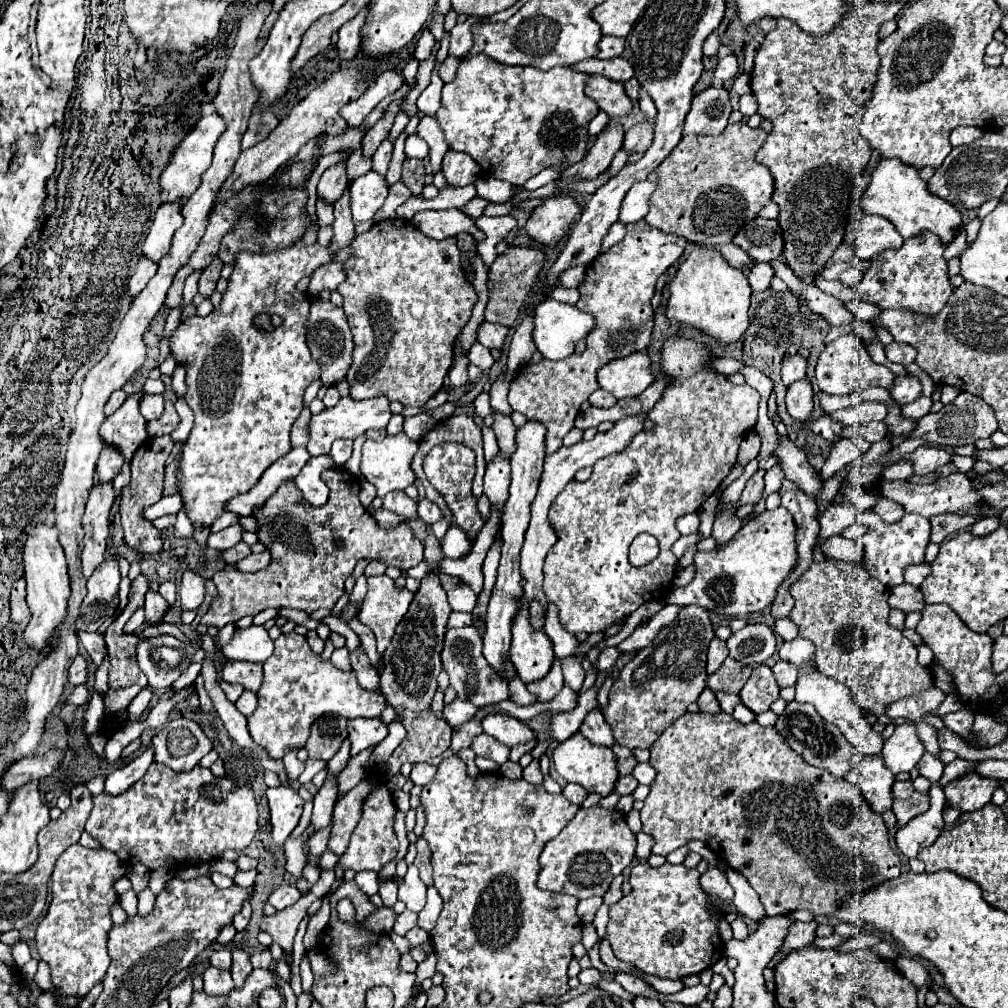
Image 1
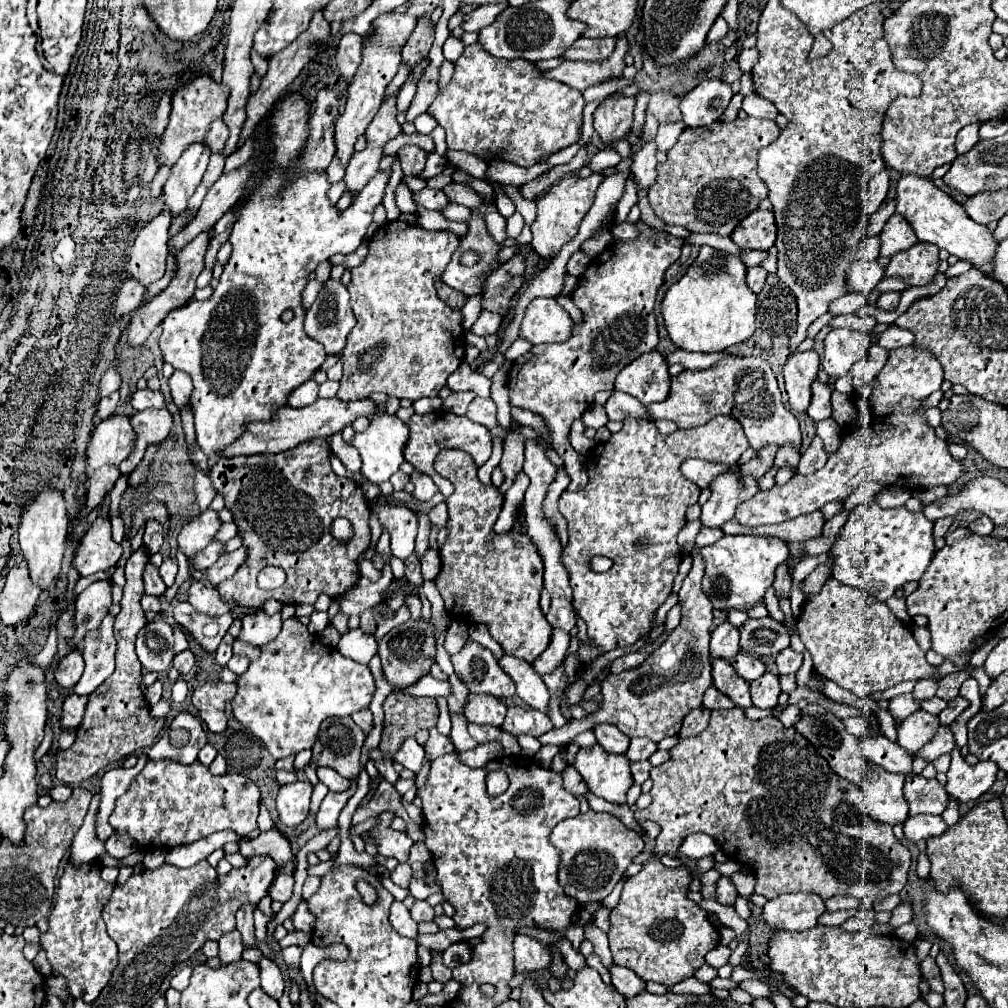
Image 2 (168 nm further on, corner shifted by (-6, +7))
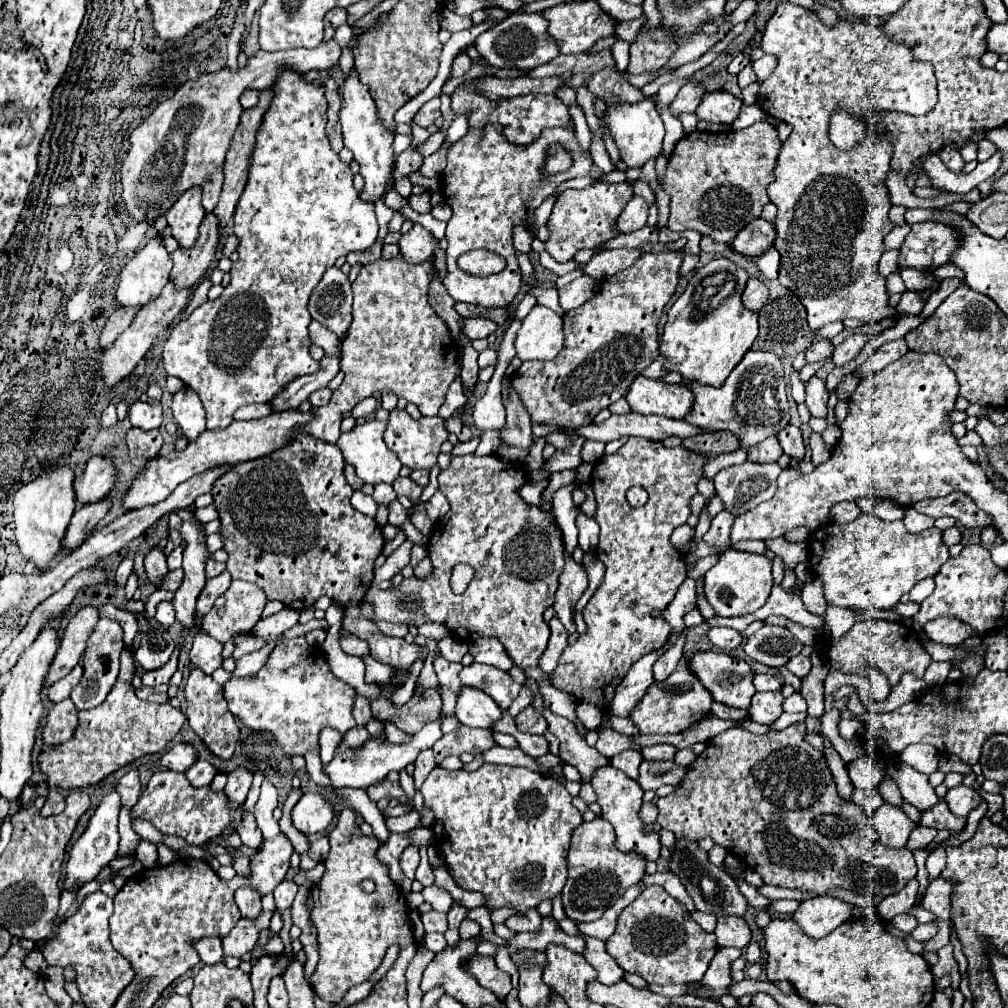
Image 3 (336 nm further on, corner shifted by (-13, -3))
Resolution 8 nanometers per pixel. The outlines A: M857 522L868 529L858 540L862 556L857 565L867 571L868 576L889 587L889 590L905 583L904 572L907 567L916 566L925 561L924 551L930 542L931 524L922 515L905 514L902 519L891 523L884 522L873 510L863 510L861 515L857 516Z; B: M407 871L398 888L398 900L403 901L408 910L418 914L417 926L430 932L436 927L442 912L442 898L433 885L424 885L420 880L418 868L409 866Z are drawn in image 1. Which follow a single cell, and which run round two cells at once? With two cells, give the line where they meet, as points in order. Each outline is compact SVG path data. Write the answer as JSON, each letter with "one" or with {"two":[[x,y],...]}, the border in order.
{"A":"one","B":{"two":[[427,886],[425,889],[425,903],[418,914]]}}

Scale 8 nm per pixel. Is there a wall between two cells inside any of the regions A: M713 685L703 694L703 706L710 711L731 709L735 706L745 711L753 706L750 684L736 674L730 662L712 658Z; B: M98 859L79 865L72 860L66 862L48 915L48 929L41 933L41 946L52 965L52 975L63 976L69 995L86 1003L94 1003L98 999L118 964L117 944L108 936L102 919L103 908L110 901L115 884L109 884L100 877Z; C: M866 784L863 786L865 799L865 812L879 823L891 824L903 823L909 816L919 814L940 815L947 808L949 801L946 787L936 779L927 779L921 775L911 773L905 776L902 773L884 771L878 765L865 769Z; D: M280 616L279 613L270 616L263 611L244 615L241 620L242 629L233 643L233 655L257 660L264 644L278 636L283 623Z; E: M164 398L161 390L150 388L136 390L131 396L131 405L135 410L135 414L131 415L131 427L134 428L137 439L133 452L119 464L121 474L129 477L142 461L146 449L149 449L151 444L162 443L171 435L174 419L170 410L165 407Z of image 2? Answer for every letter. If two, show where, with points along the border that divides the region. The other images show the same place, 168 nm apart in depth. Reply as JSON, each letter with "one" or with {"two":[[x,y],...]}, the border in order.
{"A":{"two":[[713,684],[724,694],[735,704]]},"B":"one","C":{"two":[[907,776],[903,783],[903,797],[908,806],[909,815]]},"D":{"two":[[236,639],[245,641],[259,649]]},"E":{"two":[[165,407],[150,408],[135,411]]}}

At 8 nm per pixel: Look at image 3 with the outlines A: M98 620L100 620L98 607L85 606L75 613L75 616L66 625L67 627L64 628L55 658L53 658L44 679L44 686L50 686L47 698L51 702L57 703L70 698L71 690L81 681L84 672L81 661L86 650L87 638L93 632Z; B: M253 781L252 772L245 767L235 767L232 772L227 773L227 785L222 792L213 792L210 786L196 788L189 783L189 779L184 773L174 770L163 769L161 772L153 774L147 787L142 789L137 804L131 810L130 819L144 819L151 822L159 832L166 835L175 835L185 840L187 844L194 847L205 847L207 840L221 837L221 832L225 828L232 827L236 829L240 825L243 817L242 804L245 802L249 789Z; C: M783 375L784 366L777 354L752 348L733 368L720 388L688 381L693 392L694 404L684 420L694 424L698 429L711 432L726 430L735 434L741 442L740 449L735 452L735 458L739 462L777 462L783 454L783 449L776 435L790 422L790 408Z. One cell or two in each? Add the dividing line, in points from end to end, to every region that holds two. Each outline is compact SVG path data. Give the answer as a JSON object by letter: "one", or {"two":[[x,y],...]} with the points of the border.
{"A":{"two":[[80,662],[65,675],[50,686]]},"B":{"two":[[222,791],[230,808],[241,807]]},"C":{"two":[[775,436],[768,436],[751,445],[746,451],[748,459]]}}

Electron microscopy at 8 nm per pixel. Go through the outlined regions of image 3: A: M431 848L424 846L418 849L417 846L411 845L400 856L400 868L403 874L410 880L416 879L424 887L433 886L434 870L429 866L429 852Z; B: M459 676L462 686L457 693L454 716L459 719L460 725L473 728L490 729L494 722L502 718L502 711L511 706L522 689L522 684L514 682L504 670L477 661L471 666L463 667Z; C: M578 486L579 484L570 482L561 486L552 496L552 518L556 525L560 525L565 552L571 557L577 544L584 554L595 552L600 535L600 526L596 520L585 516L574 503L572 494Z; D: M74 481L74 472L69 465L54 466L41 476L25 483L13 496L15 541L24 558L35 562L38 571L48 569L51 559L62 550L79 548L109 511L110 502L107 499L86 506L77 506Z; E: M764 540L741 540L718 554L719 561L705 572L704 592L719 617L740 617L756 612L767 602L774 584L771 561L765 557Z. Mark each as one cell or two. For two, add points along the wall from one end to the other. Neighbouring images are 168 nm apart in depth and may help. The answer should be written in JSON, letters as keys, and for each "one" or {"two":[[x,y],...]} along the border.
{"A":{"two":[[419,849],[419,863],[414,870],[415,878]]},"B":{"two":[[462,684],[482,689],[502,710]]},"C":{"two":[[579,510],[575,520],[578,530],[578,543]]},"D":{"two":[[77,506],[60,541],[62,549]]},"E":{"two":[[730,549],[733,548],[764,555]]}}

